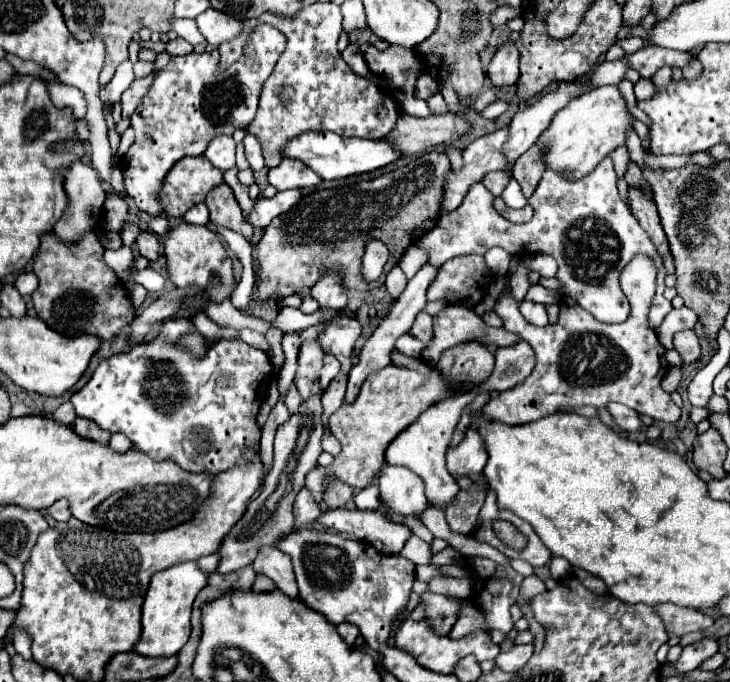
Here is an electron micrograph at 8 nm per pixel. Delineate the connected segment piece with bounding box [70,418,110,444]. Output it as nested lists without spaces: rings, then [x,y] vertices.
[[[76,418],[70,428],[80,436],[80,438],[86,438],[86,440],[92,440],[92,442],[100,442],[100,444],[106,444],[110,440],[110,434],[106,434],[104,430],[98,430],[98,426],[94,426],[94,422],[86,422],[86,418]]]

